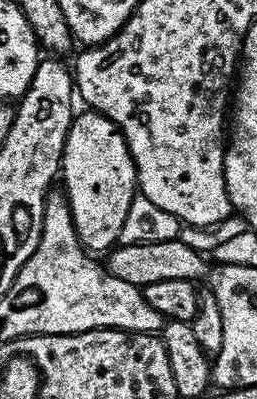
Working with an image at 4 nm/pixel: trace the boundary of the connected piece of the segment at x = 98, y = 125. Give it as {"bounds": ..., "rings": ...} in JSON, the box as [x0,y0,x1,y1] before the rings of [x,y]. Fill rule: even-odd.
{"bounds":[61,109,138,252],"rings":[[[91,109],[79,110],[70,120],[70,128],[66,134],[66,144],[62,150],[61,182],[66,182],[64,194],[70,202],[70,212],[74,222],[74,231],[78,234],[78,242],[87,252],[109,252],[118,243],[120,229],[124,229],[124,217],[128,217],[128,205],[132,205],[138,191],[137,169],[133,157],[121,129],[109,117]]]}

